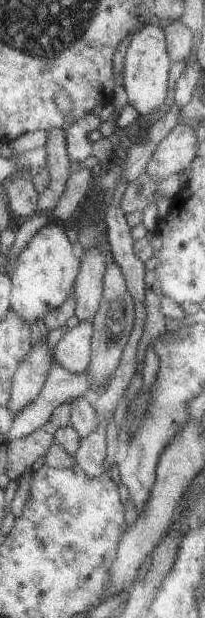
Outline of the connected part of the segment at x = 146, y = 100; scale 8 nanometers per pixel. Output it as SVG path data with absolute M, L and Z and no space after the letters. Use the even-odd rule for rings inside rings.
M146 24L140 30L136 30L130 36L130 42L126 46L126 56L124 56L124 70L122 70L122 82L124 82L124 92L128 98L128 104L138 112L138 116L146 118L148 114L164 108L162 102L168 96L168 70L172 66L168 52L166 52L166 36L164 28Z

